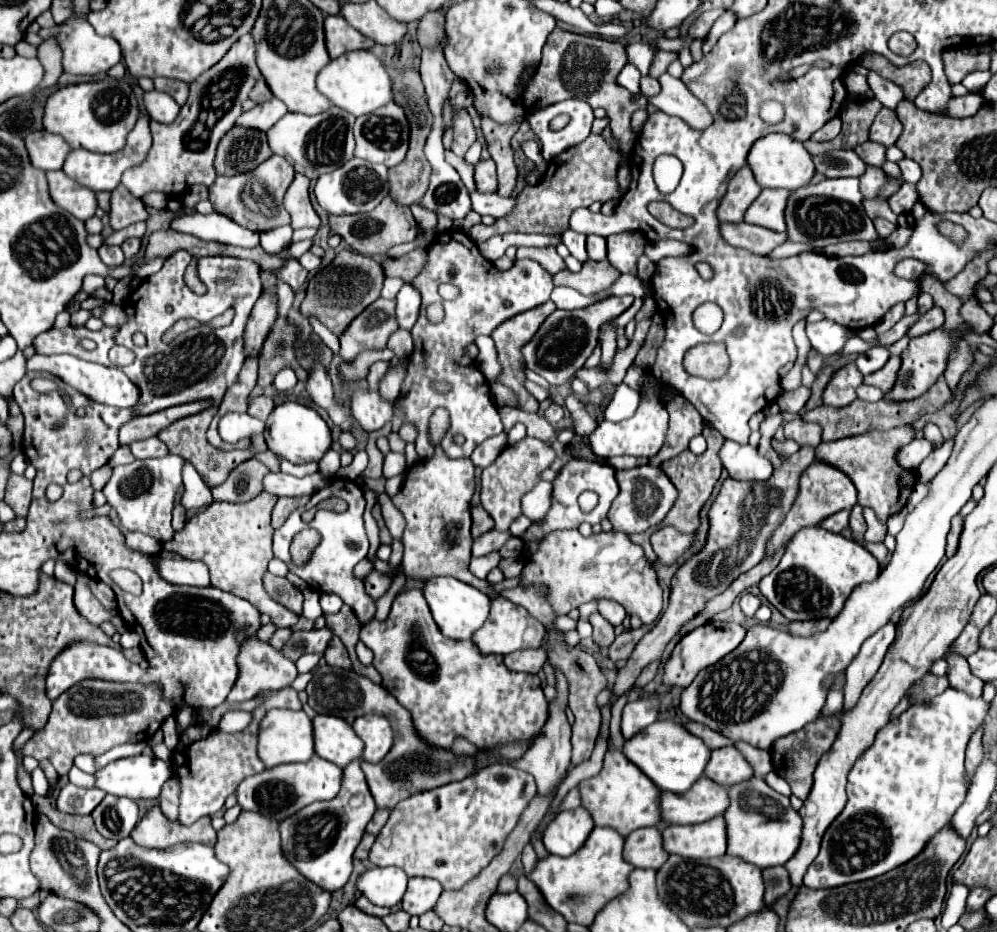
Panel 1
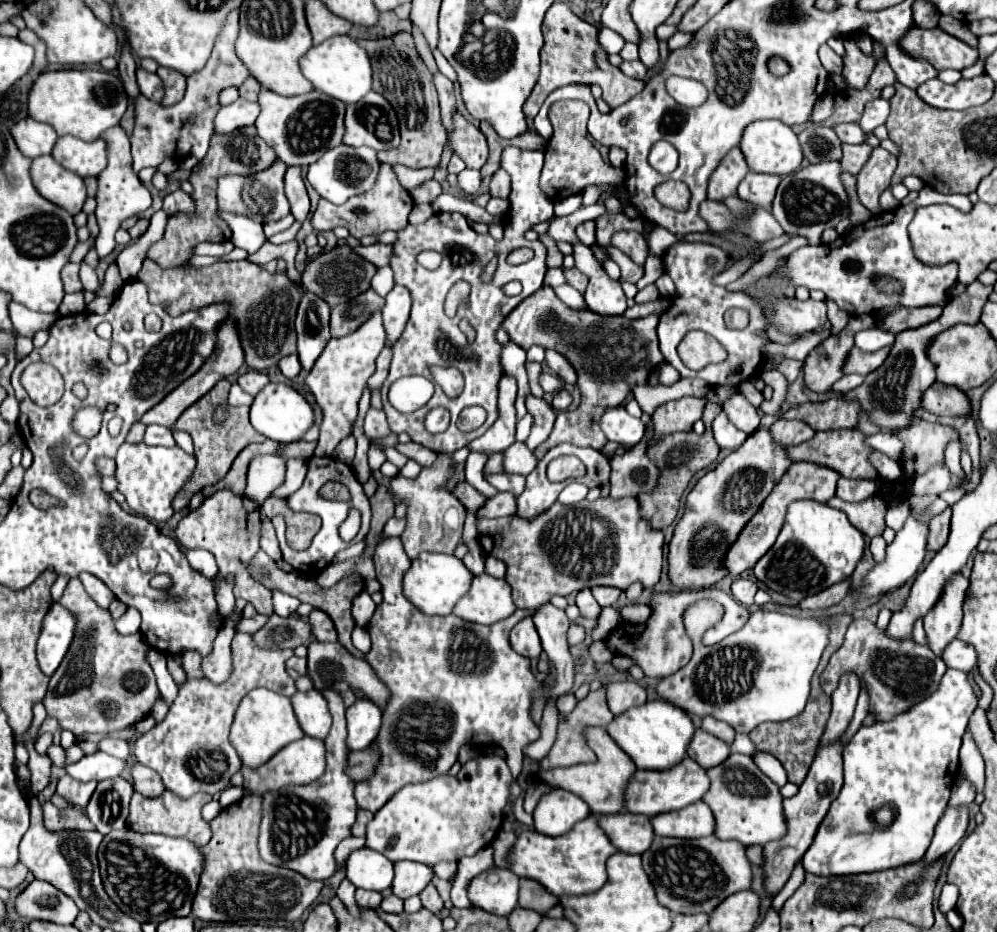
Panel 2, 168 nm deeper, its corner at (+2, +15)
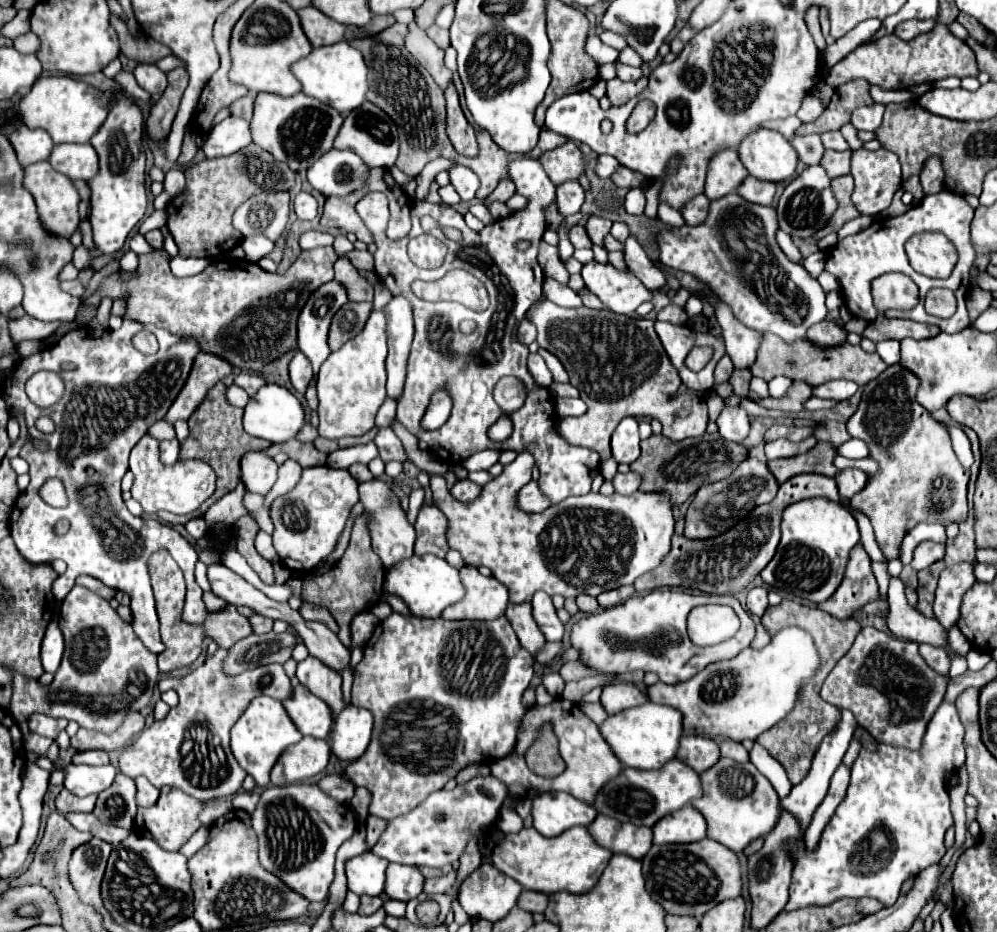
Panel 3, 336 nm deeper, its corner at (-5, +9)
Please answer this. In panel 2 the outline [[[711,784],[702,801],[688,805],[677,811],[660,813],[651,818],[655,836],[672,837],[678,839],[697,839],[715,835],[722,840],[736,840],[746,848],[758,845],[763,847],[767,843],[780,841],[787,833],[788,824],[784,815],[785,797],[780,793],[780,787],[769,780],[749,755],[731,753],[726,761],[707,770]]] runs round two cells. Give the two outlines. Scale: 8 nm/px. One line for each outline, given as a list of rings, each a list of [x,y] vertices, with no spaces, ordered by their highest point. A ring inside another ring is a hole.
[[[731,753],[726,761],[715,765],[711,769],[707,770],[708,777],[710,778],[711,784],[708,788],[707,793],[702,797],[702,801],[710,807],[716,828],[714,835],[718,839],[722,840],[736,840],[746,848],[758,845],[763,847],[767,843],[773,841],[780,841],[784,838],[787,833],[788,824],[786,823],[786,817],[784,815],[784,804],[785,797],[780,793],[780,787],[769,780],[762,770],[756,766],[756,763],[752,760],[749,755],[743,755],[741,753]]]
[[[704,801],[655,815],[651,823],[655,836],[678,839],[709,837],[716,828],[714,815]]]

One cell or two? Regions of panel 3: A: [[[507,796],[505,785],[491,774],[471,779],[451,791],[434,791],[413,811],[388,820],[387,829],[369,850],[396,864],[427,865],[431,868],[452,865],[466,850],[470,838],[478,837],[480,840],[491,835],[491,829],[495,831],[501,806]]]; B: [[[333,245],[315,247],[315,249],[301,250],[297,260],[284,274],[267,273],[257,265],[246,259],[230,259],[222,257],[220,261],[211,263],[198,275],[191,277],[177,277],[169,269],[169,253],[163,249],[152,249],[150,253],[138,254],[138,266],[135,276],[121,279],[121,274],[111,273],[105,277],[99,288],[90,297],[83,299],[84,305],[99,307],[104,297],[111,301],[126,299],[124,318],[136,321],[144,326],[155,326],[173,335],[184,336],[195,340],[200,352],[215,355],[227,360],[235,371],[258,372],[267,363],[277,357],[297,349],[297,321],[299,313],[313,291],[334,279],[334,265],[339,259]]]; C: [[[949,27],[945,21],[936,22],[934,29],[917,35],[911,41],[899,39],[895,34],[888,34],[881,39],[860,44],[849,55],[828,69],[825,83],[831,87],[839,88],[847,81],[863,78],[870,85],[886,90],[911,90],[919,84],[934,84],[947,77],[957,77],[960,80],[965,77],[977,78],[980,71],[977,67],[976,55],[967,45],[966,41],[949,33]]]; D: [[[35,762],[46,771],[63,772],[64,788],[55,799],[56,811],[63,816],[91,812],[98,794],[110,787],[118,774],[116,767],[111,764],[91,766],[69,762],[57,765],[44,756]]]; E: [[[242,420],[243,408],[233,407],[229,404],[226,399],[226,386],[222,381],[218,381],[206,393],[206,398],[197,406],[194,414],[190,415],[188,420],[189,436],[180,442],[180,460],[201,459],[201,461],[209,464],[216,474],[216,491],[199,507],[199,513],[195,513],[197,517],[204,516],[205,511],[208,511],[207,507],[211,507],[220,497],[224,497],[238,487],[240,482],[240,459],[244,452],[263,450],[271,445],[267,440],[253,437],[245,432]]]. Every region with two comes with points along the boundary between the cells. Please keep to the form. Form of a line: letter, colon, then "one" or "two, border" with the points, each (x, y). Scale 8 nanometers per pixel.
A: one
B: one
C: one
D: two, border (64, 788), (76, 796), (81, 797), (93, 793), (96, 796)
E: one

